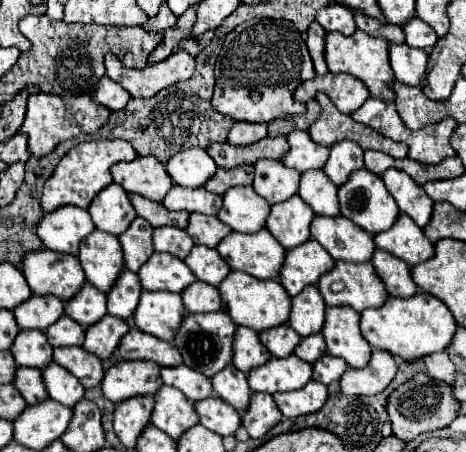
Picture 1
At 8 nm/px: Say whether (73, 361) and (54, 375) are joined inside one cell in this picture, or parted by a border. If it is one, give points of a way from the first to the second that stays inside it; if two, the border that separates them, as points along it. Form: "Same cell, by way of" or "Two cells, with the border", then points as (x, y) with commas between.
Two cells, with the border (53, 360), (55, 364), (61, 365), (73, 376), (76, 376), (77, 380), (85, 387), (85, 390)

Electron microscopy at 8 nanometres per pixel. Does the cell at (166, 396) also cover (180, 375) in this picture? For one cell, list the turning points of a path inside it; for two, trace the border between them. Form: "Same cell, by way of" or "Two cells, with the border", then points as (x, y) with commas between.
Two cells, with the border (163, 384), (179, 389), (194, 404)

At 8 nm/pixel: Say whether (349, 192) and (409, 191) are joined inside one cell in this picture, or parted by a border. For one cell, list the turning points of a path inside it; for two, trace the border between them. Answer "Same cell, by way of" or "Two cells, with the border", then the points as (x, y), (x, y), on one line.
Two cells, with the border (381, 176), (386, 189), (396, 200), (401, 212)

